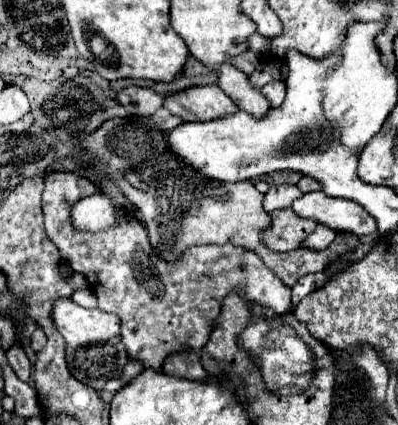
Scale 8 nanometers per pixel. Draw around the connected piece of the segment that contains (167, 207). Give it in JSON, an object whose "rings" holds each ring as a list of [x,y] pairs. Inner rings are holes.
{"rings":[[[133,117],[129,121],[109,119],[95,133],[81,137],[81,143],[85,145],[85,151],[93,155],[89,169],[101,171],[109,179],[113,179],[113,183],[127,195],[127,199],[143,213],[151,247],[155,255],[161,257],[163,261],[177,261],[193,245],[233,243],[255,251],[263,259],[263,263],[267,263],[267,267],[271,267],[271,271],[275,271],[275,275],[283,279],[287,287],[293,287],[299,277],[323,271],[329,265],[329,261],[337,259],[349,249],[355,249],[359,241],[355,235],[337,235],[331,247],[323,251],[301,247],[289,253],[275,253],[267,249],[261,241],[261,233],[271,225],[271,215],[263,209],[263,193],[259,193],[255,185],[249,181],[241,183],[209,181],[203,179],[203,175],[191,171],[189,167],[183,167],[183,163],[179,163],[179,159],[175,159],[167,151],[165,133],[153,127],[151,117],[149,119]],[[125,167],[137,169],[151,183],[149,191],[145,193],[135,191],[123,179]]]}

